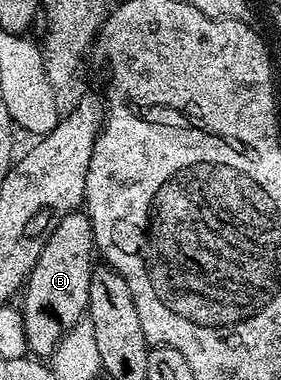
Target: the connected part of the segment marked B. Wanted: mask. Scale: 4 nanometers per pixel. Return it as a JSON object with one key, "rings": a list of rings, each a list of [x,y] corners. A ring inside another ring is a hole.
{"rings":[[[75,212],[64,216],[64,220],[56,224],[52,236],[48,236],[48,244],[44,244],[40,260],[36,260],[29,278],[26,279],[26,296],[20,303],[27,351],[31,355],[42,360],[49,359],[66,331],[83,321],[88,310],[90,281],[95,265],[94,225],[90,222],[89,214]]]}

